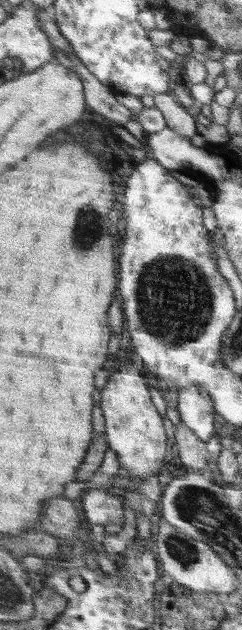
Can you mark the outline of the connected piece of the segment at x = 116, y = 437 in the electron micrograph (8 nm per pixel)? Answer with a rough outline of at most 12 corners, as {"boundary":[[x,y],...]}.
{"boundary":[[131,361],[101,390],[122,474],[155,476],[165,430]]}

